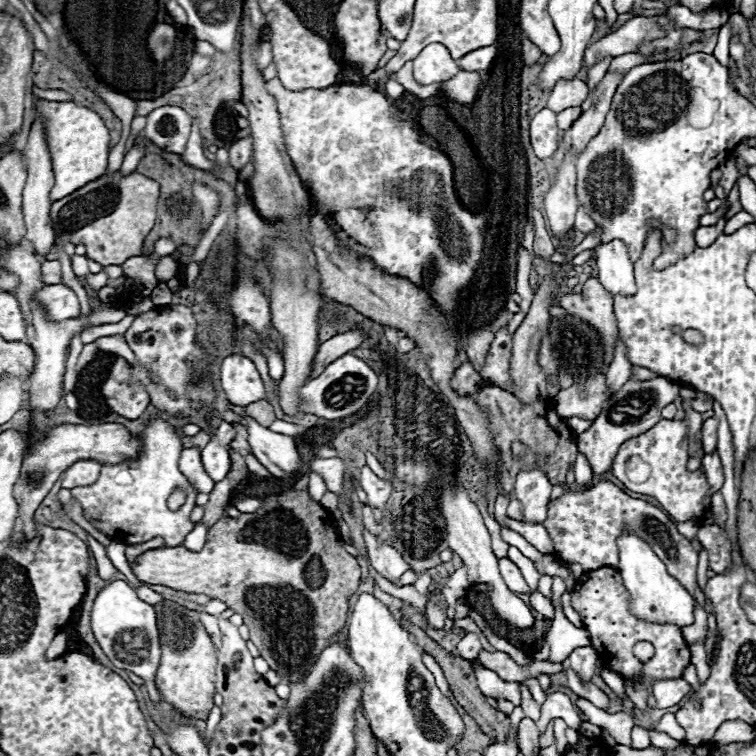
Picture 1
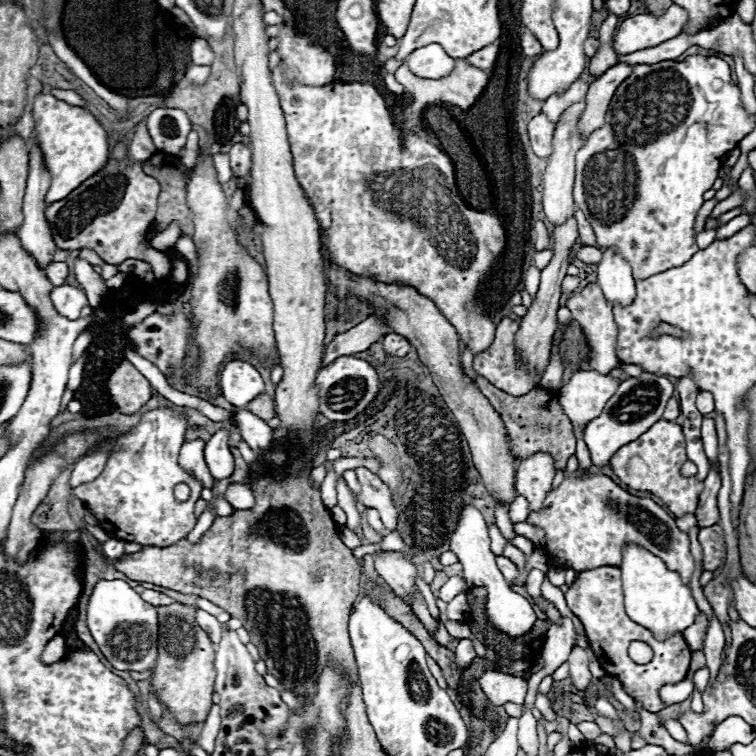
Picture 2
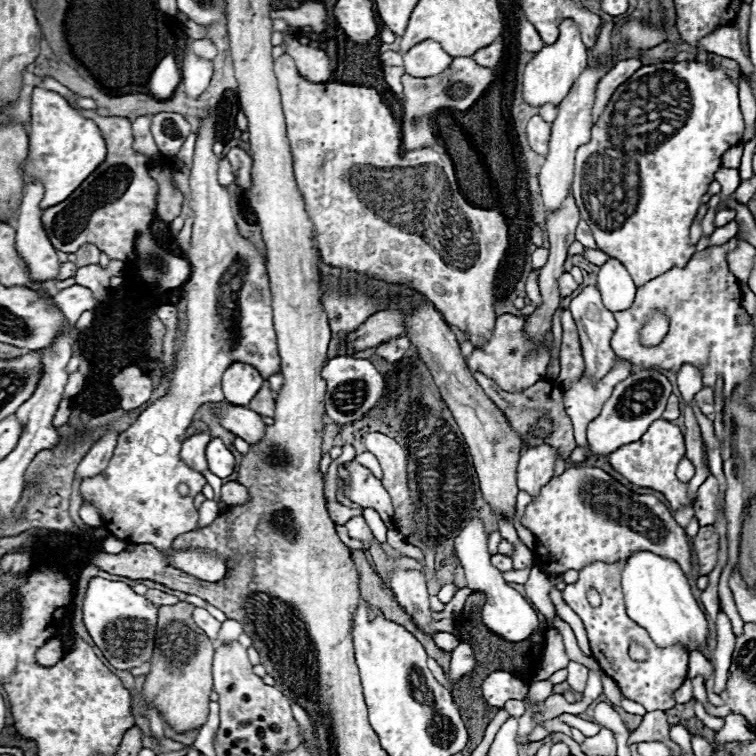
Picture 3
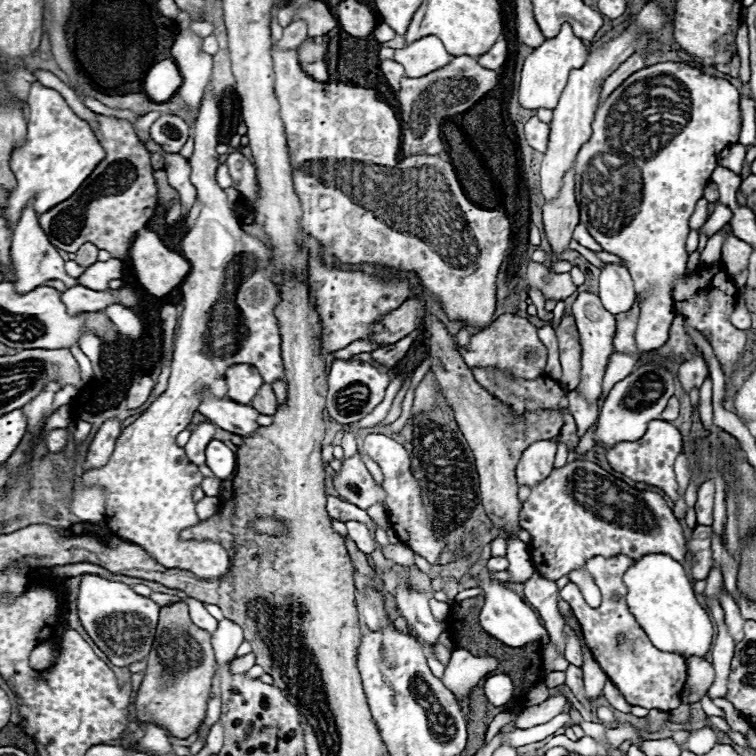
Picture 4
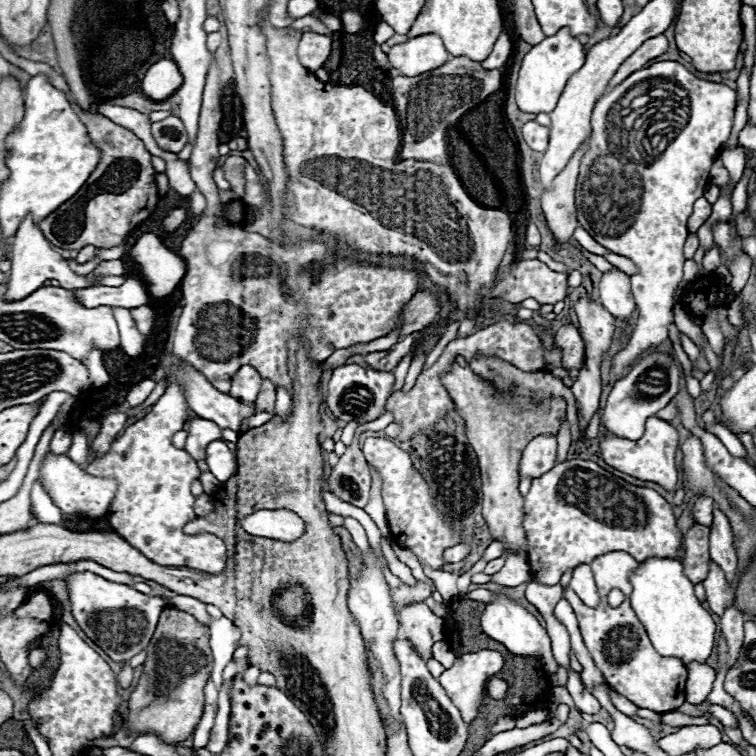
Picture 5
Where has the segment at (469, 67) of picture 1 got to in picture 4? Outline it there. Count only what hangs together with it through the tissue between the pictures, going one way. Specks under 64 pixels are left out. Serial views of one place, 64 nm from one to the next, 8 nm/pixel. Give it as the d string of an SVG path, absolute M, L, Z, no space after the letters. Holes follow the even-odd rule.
M498 38L498 42L486 54L478 56L476 60L478 60L480 66L484 66L488 70L498 70L504 64L504 60L506 60L506 52L508 52L506 40L504 38Z

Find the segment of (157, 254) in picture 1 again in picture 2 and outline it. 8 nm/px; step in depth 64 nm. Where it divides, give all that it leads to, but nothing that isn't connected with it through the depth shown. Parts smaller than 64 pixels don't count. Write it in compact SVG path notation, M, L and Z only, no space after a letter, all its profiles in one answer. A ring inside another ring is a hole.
M172 224L170 228L166 228L166 230L160 232L158 236L154 236L154 238L150 240L150 244L152 244L156 250L166 252L166 250L174 248L174 244L176 244L178 238L180 238L180 228L178 228L176 224Z

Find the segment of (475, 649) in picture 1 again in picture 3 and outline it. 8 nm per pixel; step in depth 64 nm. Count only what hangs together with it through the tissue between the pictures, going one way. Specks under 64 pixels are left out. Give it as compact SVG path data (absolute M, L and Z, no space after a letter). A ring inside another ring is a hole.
M460 642L454 650L452 650L452 660L450 660L450 674L448 674L448 682L454 684L458 682L462 676L470 676L472 670L476 666L474 660L474 650L470 648L468 642Z

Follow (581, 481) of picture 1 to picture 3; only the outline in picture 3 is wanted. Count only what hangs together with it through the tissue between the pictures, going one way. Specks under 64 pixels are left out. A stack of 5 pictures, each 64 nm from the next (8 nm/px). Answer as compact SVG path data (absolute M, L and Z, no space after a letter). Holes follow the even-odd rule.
M616 360L612 372L608 372L598 382L592 382L586 374L582 374L568 390L564 390L564 406L574 424L574 436L578 446L586 446L586 426L600 416L604 402L612 396L614 386L630 376L632 364L626 360Z

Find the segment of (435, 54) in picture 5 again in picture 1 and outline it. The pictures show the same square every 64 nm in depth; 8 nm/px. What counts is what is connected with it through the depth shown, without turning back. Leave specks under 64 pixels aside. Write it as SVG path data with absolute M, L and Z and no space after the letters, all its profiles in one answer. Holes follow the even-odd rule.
M430 44L414 58L414 78L418 84L446 82L458 72L456 60L442 44Z

